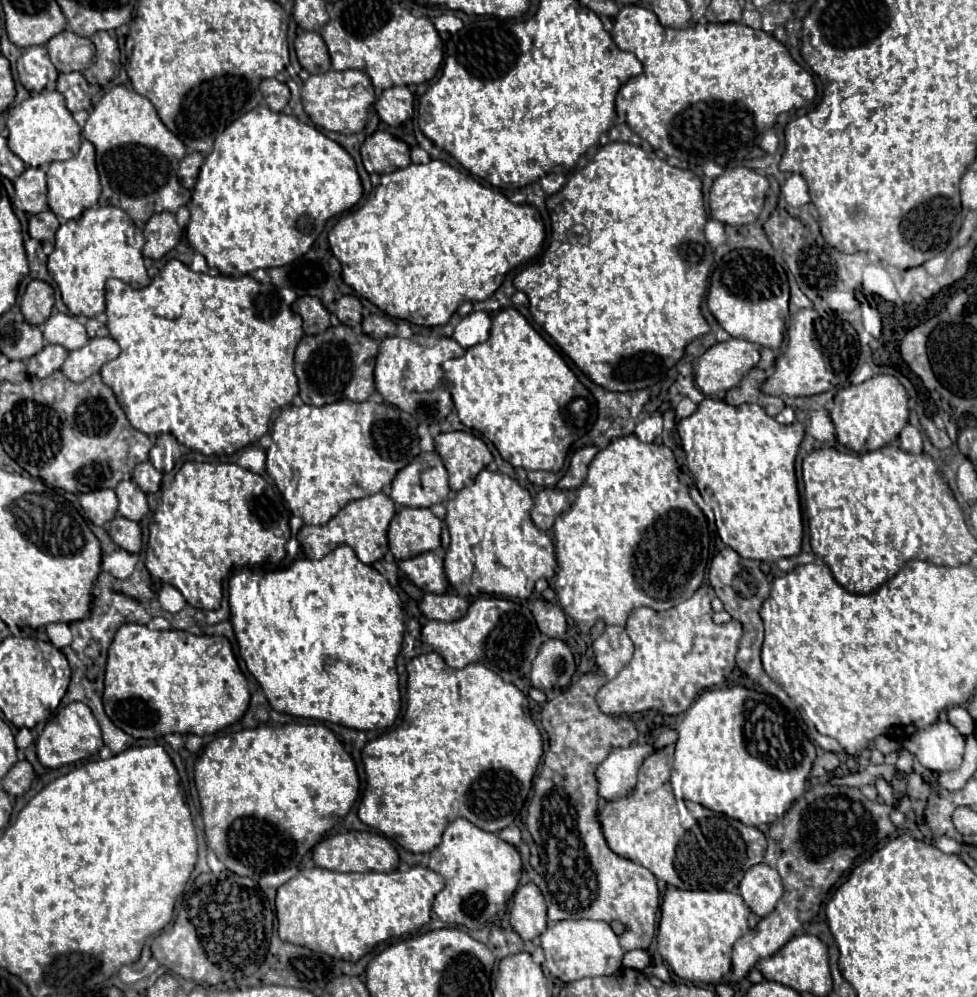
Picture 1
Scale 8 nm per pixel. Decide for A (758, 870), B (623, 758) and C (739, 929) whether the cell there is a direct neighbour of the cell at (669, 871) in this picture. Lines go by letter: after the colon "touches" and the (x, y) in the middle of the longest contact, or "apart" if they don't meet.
A: touches (745, 873)
B: touches (636, 780)
C: touches (701, 889)

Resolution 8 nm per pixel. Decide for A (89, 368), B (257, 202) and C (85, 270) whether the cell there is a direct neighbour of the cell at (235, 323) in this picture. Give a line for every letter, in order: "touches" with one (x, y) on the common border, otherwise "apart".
A: touches (116, 356)
B: touches (230, 275)
C: touches (122, 281)

